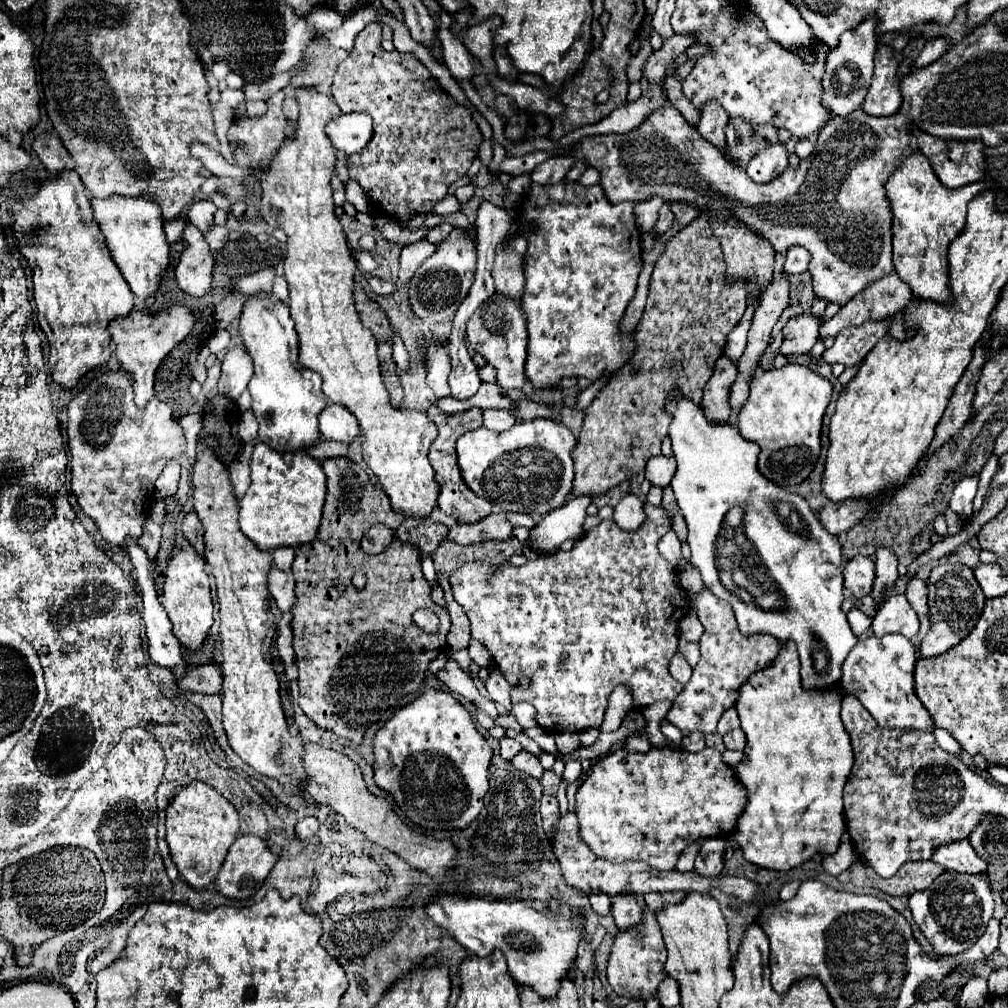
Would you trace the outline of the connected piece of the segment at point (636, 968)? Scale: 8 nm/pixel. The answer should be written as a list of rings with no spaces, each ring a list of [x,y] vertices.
[[[645,921],[629,931],[619,931],[615,935],[615,943],[613,943],[613,949],[609,955],[609,965],[607,965],[609,985],[621,997],[649,1001],[657,995],[659,983],[667,977],[665,959],[667,959],[667,949],[665,949],[663,935],[661,935],[661,929],[657,923]]]

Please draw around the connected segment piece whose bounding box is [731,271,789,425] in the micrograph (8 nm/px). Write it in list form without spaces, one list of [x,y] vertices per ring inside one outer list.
[[[783,271],[783,273],[775,273],[775,275],[773,275],[773,279],[769,281],[767,289],[765,289],[765,291],[763,291],[763,295],[761,295],[757,309],[755,309],[753,325],[751,325],[751,329],[749,329],[747,349],[745,349],[745,353],[741,355],[741,359],[737,361],[739,375],[737,375],[737,379],[735,379],[733,387],[731,387],[731,409],[733,409],[731,423],[733,423],[733,425],[735,425],[735,413],[737,413],[737,411],[741,409],[741,405],[747,401],[747,395],[749,395],[749,381],[751,381],[751,377],[753,377],[753,373],[755,373],[755,367],[757,367],[757,363],[759,363],[759,359],[761,359],[761,355],[763,355],[765,347],[769,345],[769,335],[771,335],[771,329],[773,329],[773,325],[777,323],[779,315],[785,311],[787,303],[789,303],[789,273],[785,273],[785,271]]]

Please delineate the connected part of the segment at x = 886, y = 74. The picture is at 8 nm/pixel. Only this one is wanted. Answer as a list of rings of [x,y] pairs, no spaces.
[[[887,45],[879,47],[875,53],[875,75],[863,103],[863,111],[867,111],[867,115],[887,117],[899,111],[901,91],[897,71],[899,63],[893,55],[893,49]]]

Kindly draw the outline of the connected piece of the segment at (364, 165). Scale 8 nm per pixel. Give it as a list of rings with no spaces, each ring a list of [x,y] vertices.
[[[369,23],[357,35],[353,51],[335,71],[331,93],[343,113],[363,111],[373,117],[373,139],[363,151],[347,159],[349,177],[363,187],[371,205],[379,213],[389,215],[399,223],[407,223],[417,213],[431,211],[435,203],[447,195],[449,187],[467,175],[471,163],[477,159],[477,149],[483,137],[471,117],[471,111],[445,93],[437,79],[413,53],[383,51],[379,23]]]

